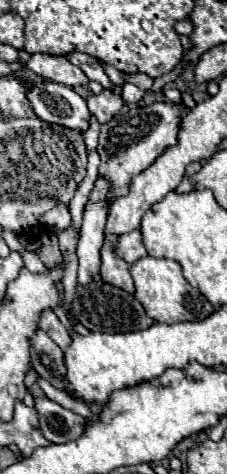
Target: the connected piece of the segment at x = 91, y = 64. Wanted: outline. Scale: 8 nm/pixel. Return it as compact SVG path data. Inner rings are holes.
M70 53L70 55L68 55L68 61L74 63L76 67L80 67L80 69L86 73L88 79L98 81L104 89L112 89L112 87L114 87L114 93L116 93L116 95L122 93L122 87L120 87L120 85L114 85L114 83L108 79L108 75L104 73L102 65L100 65L94 57L90 57L90 55L86 55L86 53Z

